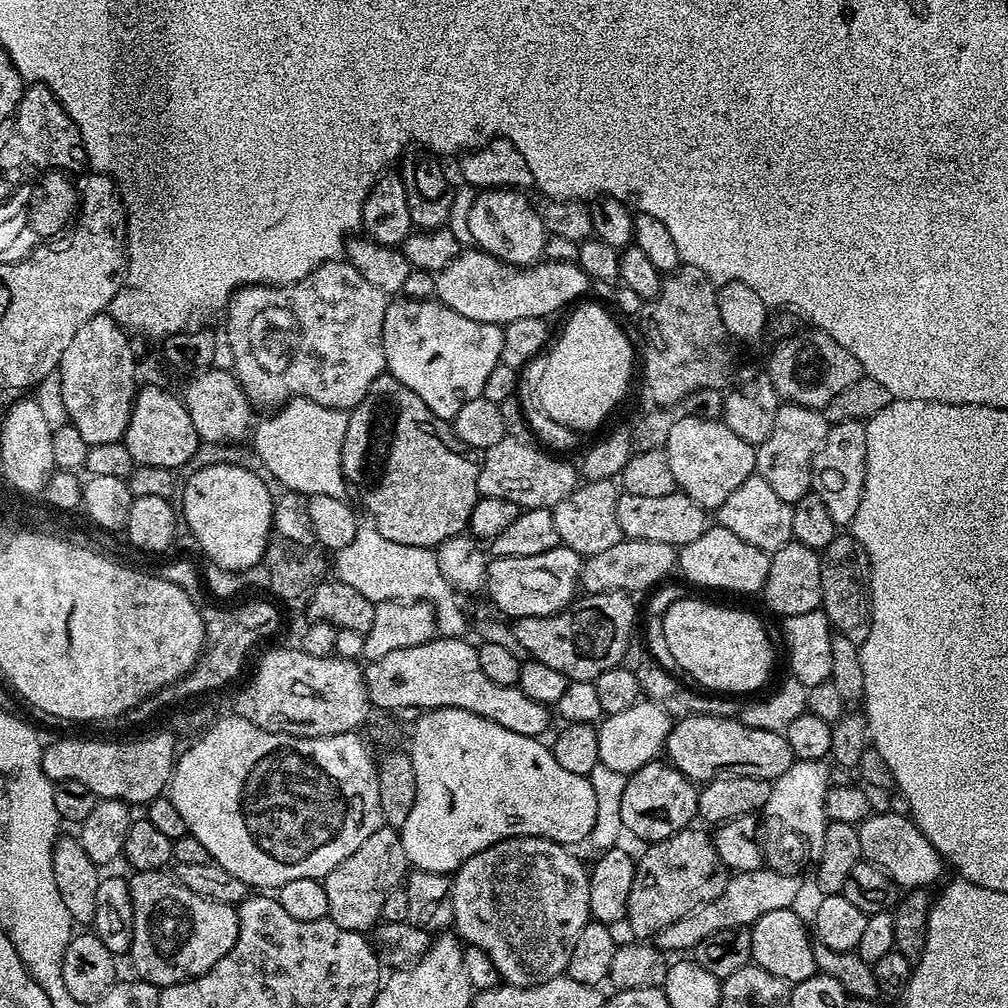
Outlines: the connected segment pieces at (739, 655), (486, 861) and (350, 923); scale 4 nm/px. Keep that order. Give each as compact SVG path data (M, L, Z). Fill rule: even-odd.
M681 598L665 610L662 630L677 669L693 676L701 689L716 694L756 692L772 672L772 640L763 622L752 612Z
M511 836L466 860L452 876L452 924L455 935L459 936L465 945L473 944L478 950L486 950L490 954L490 962L498 970L501 981L513 984L515 988L529 988L535 984L546 982L555 976L567 973L570 954L578 942L578 934L590 923L590 886L588 885L589 869L575 856L571 847L556 844L553 840L537 836Z
M387 826L374 830L350 858L338 862L338 866L324 877L322 883L330 902L328 919L342 926L342 930L371 933L381 923L386 894L405 883L409 868L399 831Z

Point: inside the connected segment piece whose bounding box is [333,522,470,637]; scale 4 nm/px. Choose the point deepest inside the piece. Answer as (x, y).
(383, 571)

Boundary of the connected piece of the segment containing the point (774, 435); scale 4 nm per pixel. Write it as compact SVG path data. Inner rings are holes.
M781 403L778 414L774 414L774 426L766 442L755 445L755 475L761 476L774 489L774 494L782 498L782 502L796 505L804 495L813 491L811 466L819 448L826 442L830 427L830 420L824 415L818 408Z

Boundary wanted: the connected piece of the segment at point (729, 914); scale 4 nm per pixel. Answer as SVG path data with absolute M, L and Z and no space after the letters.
M767 866L749 872L737 872L729 879L726 890L722 890L717 900L703 904L698 910L686 914L686 918L666 926L666 930L656 935L654 944L665 953L684 954L687 953L684 952L687 948L688 951L695 950L710 934L718 934L718 930L748 928L770 911L792 908L800 896L800 880L799 875L787 876L784 873L774 872Z

